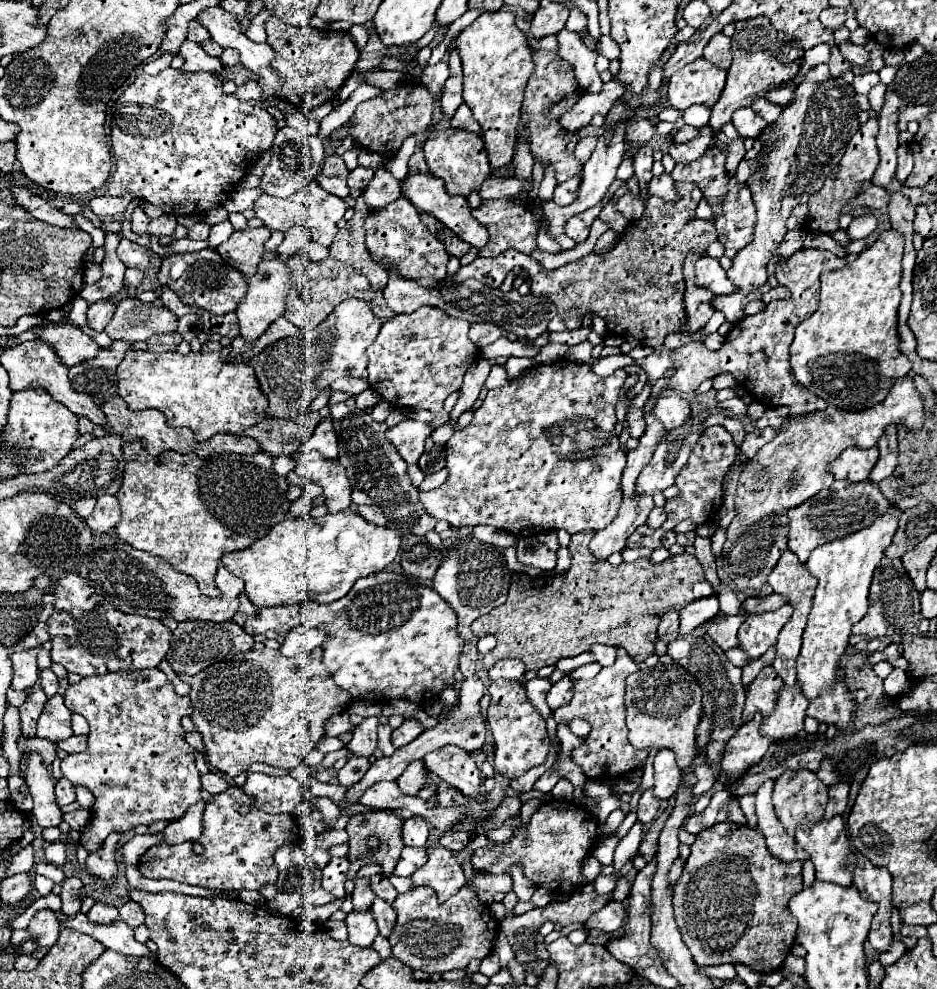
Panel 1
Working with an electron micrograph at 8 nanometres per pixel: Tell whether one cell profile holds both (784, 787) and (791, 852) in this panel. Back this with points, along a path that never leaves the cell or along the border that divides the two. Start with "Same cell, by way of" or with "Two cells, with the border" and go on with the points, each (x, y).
Two cells, with the border (774, 780), (772, 802), (775, 813), (784, 830), (791, 837), (794, 837)

